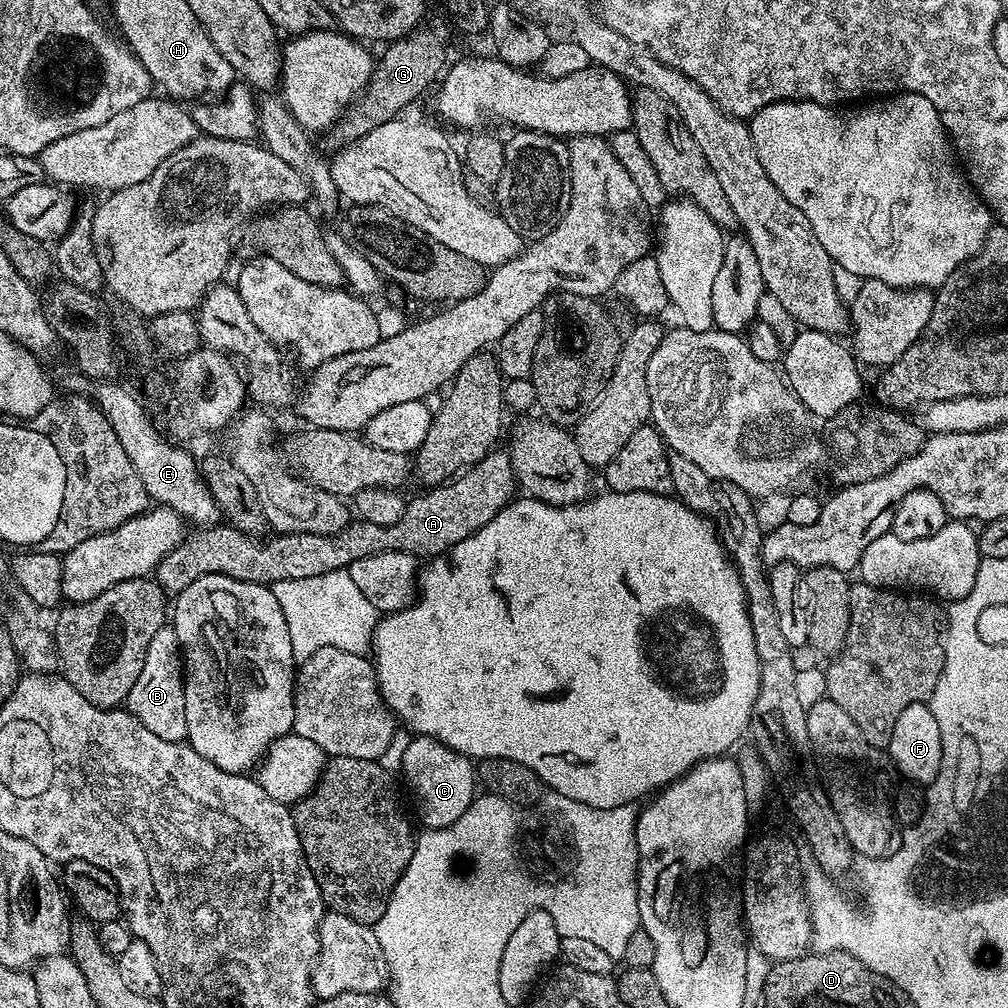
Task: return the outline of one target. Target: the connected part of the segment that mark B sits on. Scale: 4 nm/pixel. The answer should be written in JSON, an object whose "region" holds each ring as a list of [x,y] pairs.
{"region":[[[165,626],[150,638],[150,646],[146,650],[146,662],[142,662],[142,674],[138,674],[138,682],[130,690],[126,701],[127,711],[131,712],[146,730],[158,734],[158,738],[166,738],[166,742],[184,742],[188,739],[186,730],[186,698],[184,697],[184,658],[180,655],[178,634],[172,627]]]}

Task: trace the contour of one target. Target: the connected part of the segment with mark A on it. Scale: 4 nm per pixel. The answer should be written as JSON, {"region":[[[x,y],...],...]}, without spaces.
{"region":[[[492,450],[477,464],[465,468],[447,483],[429,487],[420,492],[421,496],[416,496],[413,500],[409,499],[404,505],[402,518],[398,518],[398,522],[394,522],[390,526],[377,526],[375,522],[366,522],[356,518],[344,529],[338,530],[337,533],[282,533],[280,535],[268,534],[263,538],[248,536],[231,526],[204,526],[193,531],[196,532],[193,536],[192,533],[185,535],[180,545],[174,550],[170,550],[170,554],[166,554],[166,558],[162,558],[160,564],[156,565],[154,569],[154,579],[168,594],[186,590],[186,586],[190,586],[190,582],[194,582],[206,574],[222,574],[251,584],[277,586],[276,584],[284,584],[287,580],[303,582],[306,578],[314,578],[317,574],[347,570],[354,562],[358,562],[358,558],[370,558],[374,554],[382,554],[383,552],[405,552],[417,558],[443,556],[445,552],[458,546],[458,542],[462,542],[462,538],[470,538],[470,534],[482,530],[482,526],[486,526],[486,522],[493,520],[505,506],[512,503],[514,499],[512,491],[517,491],[518,488],[516,475],[512,469],[512,457],[507,451],[498,451]]]}

